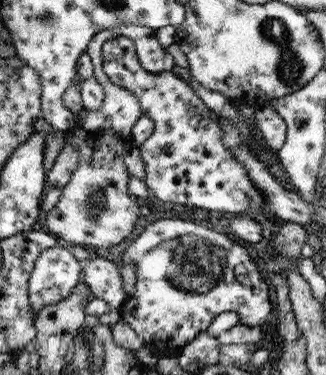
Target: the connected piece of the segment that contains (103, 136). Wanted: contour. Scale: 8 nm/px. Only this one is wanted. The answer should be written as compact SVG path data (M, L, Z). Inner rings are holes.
M119 24L114 28L101 30L91 38L86 54L94 66L93 77L102 86L105 97L98 110L86 109L79 113L77 121L63 134L62 137L74 132L78 136L75 146L79 148L80 161L70 181L61 189L58 203L46 209L42 215L50 233L59 238L59 241L66 240L72 245L99 252L106 252L122 242L134 230L139 216L144 214L144 210L148 210L141 199L129 192L127 180L130 174L124 164L124 156L133 147L130 143L131 128L143 116L139 96L130 89L113 84L103 70L103 44L116 37L128 37L134 41L136 56L144 70L152 74L164 71L166 48L158 42L154 28Z

